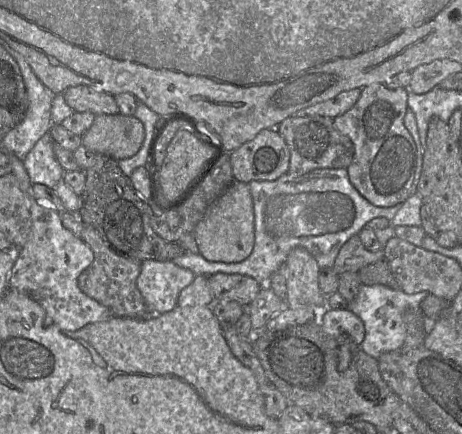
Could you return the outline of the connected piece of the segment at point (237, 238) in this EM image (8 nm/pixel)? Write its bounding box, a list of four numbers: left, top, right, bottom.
[193,181,255,263]

